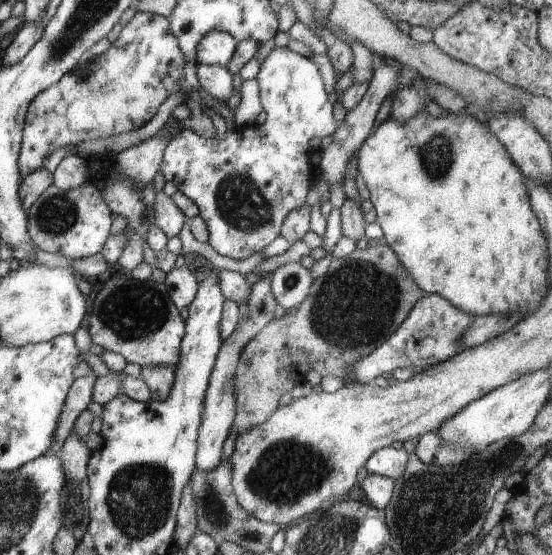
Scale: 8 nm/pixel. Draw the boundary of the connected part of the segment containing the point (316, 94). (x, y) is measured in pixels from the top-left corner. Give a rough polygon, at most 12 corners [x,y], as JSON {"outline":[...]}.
{"outline":[[276,46],[264,125],[179,122],[159,168],[244,260],[306,204],[339,128],[318,66]]}

